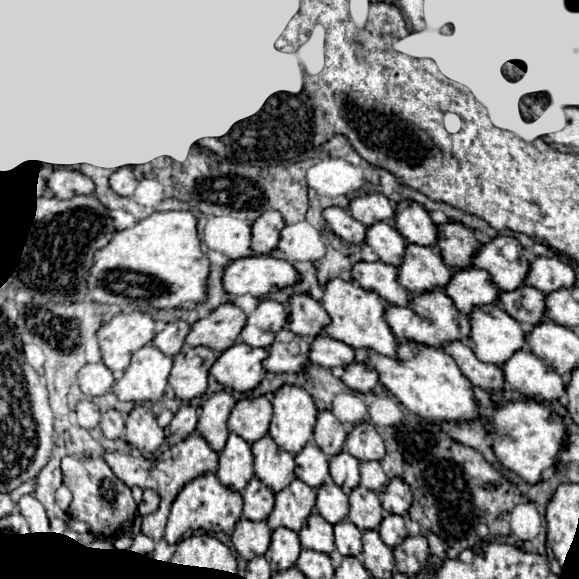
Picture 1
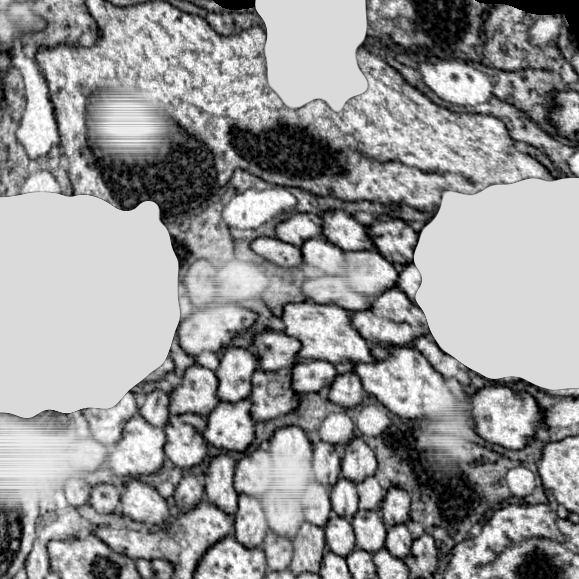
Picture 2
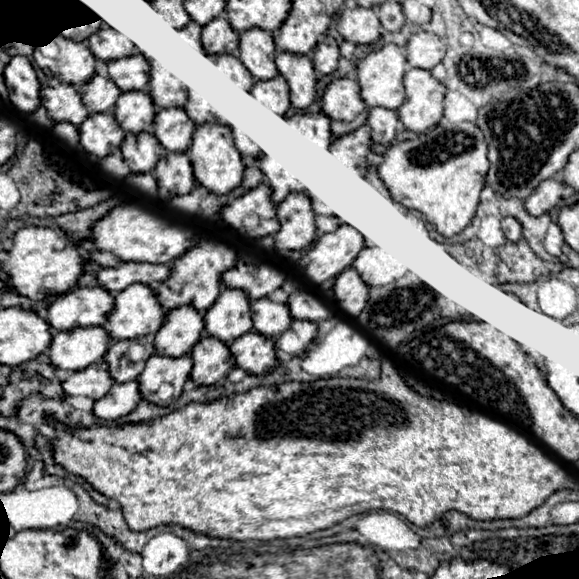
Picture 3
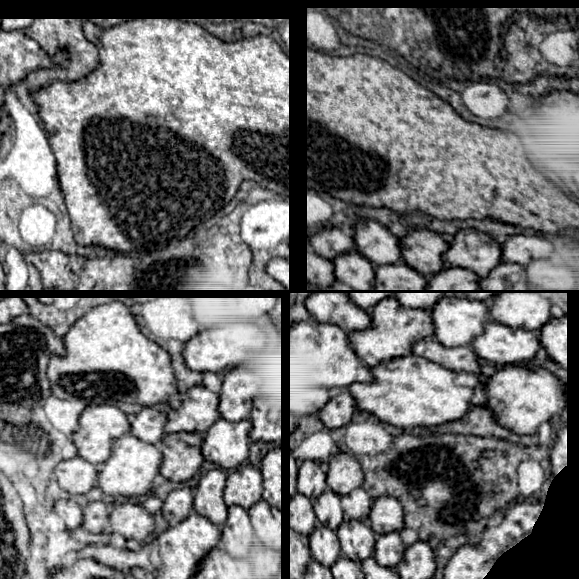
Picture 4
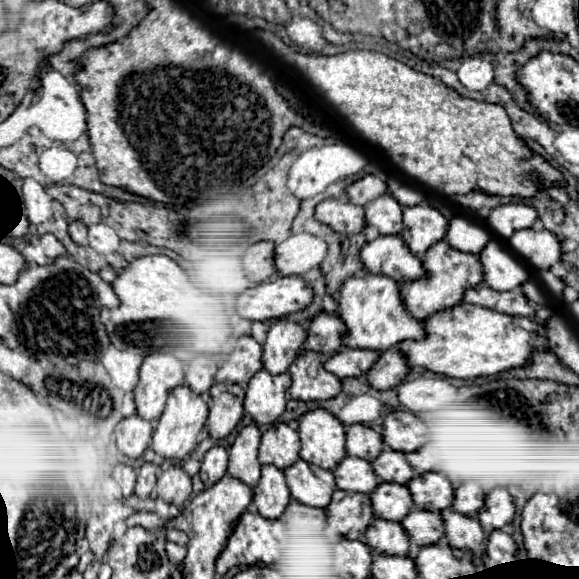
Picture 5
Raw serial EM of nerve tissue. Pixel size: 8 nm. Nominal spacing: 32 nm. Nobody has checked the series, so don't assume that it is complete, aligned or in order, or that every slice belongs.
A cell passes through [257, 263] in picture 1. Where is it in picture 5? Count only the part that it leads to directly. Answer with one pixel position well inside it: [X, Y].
[275, 299]

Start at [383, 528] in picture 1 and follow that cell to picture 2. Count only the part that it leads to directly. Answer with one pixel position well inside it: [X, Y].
[399, 542]

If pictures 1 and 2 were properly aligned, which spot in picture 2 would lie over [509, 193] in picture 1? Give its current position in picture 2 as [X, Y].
[422, 168]

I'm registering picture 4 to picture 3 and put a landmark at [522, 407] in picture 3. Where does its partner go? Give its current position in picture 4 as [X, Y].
[85, 148]

